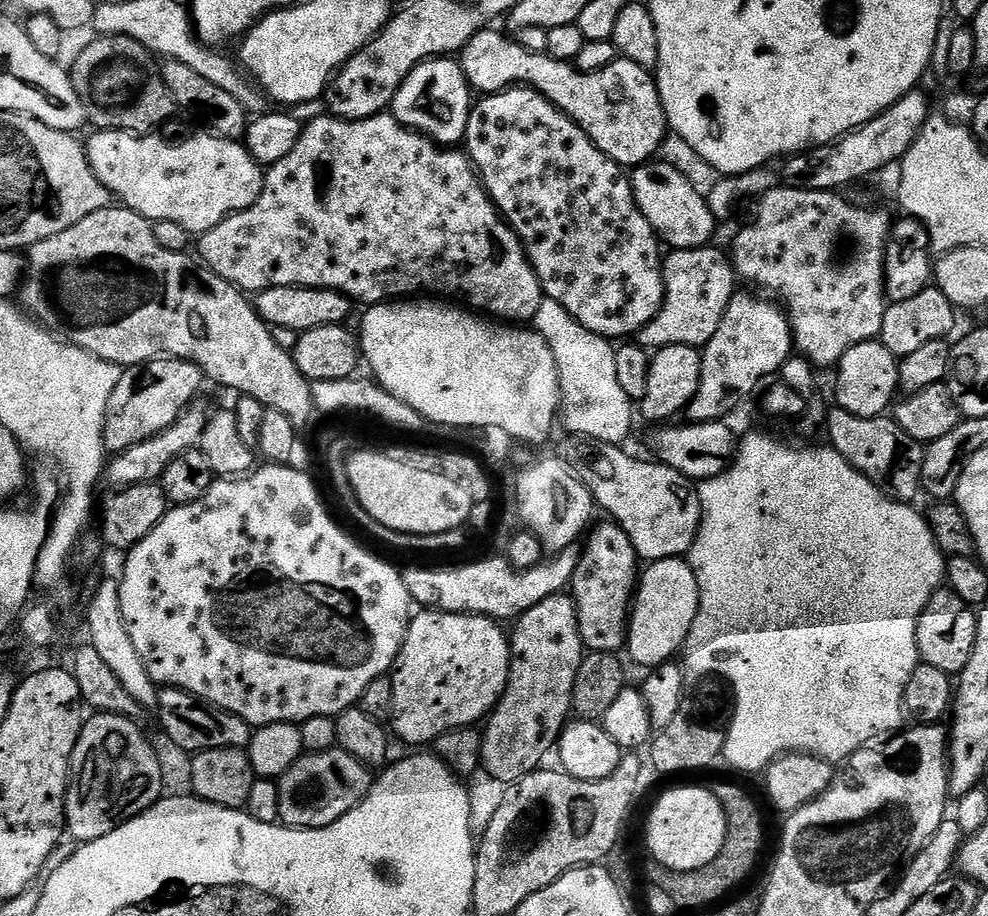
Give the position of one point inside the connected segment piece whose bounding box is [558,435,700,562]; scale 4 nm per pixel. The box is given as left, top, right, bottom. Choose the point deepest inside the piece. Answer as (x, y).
(659, 508)

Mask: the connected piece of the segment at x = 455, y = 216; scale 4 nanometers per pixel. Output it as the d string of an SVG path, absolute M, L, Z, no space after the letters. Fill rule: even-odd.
M391 114L371 116L365 120L337 120L324 115L314 122L303 125L298 146L282 158L282 162L271 165L264 173L264 189L260 197L244 212L227 216L214 230L203 233L200 240L200 256L204 267L218 274L245 294L255 294L274 286L294 286L295 288L329 288L347 296L357 305L371 306L395 301L397 298L412 298L415 292L425 292L428 298L443 298L460 306L467 306L480 314L487 314L500 322L531 322L538 314L538 306L545 300L540 289L536 271L532 268L520 239L496 209L488 191L480 182L471 160L463 151L451 147L437 146L427 136L413 132L411 128L396 121Z

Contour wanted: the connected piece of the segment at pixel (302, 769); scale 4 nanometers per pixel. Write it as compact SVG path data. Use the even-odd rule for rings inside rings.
M339 746L328 752L309 752L301 756L278 780L279 823L286 828L321 828L342 818L364 801L374 783L373 773L358 758L343 752Z

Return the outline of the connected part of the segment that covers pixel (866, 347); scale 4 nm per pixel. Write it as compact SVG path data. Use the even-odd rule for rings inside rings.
M879 339L850 346L850 350L846 350L846 354L840 359L835 372L835 403L850 414L858 418L874 418L884 416L887 408L889 407L889 411L893 407L900 386L900 360L890 350L886 350L886 346Z

